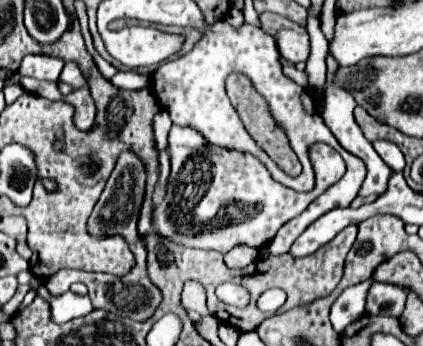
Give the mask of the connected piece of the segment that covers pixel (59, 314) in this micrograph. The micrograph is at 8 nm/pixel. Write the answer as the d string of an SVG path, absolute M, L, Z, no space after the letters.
M41 287L37 293L39 293L39 297L47 299L47 303L51 305L51 321L55 321L55 323L65 323L65 321L83 317L93 311L91 299L87 295L79 297L71 291L63 293L63 295L51 295L45 287Z

